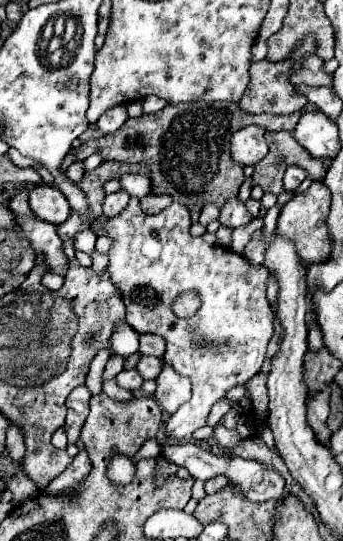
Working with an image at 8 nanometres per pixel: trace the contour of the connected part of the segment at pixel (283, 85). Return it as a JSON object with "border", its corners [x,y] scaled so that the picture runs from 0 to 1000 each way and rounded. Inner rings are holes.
{"border":[[[898,67],[845,100],[845,107],[834,107],[834,111],[822,111],[810,118],[793,118],[781,111],[741,115],[729,122],[729,155],[723,155],[706,185],[694,189],[694,196],[706,200],[706,207],[729,207],[729,211],[764,211],[764,207],[781,207],[781,211],[851,211],[851,207],[875,203],[892,192],[892,181],[886,177],[869,177],[857,170],[857,159],[840,152],[840,133],[845,133],[845,126],[851,126],[851,118],[863,111],[875,111],[892,100],[915,100],[915,89],[921,89],[921,78],[915,78],[910,67]]]}

